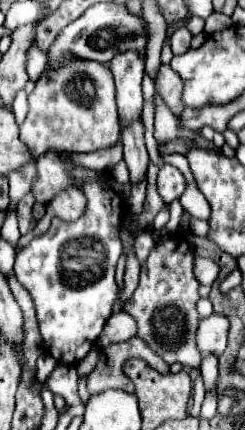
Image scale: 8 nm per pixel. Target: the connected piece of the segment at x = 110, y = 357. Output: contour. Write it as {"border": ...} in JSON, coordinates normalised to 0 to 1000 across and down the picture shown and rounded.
{"border":[[[531,786],[522,795],[457,800],[457,805],[433,805],[408,814],[400,847],[359,874],[359,912],[408,916],[441,902],[547,912],[547,893],[498,865],[498,847],[522,833],[571,833],[571,837],[604,842],[653,870],[694,865],[694,851],[653,828],[637,828],[596,795],[580,795],[571,786]]]}

